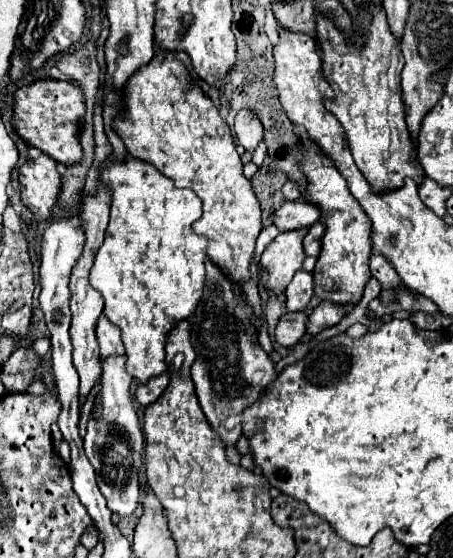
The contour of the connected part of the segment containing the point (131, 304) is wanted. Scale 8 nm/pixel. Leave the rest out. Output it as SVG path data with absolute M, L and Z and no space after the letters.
M127 156L125 160L109 162L101 172L101 182L111 190L111 218L105 230L105 242L95 254L89 284L101 292L105 300L103 314L107 320L121 328L127 372L135 380L147 382L167 370L165 364L165 340L177 322L189 318L203 294L205 286L205 260L207 260L207 238L191 232L191 224L203 214L203 202L191 190L179 190L173 182L155 170L149 162Z

